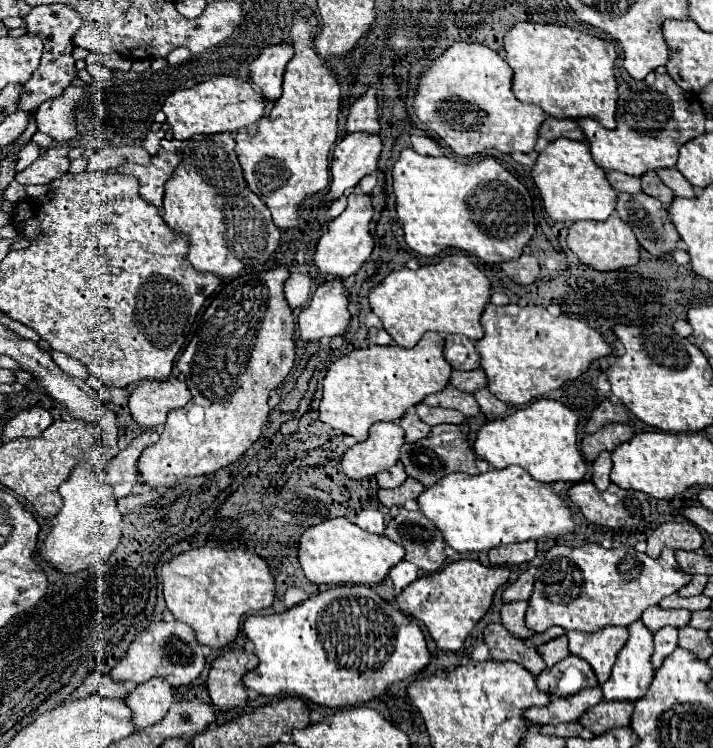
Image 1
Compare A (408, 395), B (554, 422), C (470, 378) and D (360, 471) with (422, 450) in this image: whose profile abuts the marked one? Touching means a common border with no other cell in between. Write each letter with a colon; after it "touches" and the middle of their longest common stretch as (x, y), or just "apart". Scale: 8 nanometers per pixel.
A: apart
B: touches (474, 450)
C: apart
D: touches (400, 451)

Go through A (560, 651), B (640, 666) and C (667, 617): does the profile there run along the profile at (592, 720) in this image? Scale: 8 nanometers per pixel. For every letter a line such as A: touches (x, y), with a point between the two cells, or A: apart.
A: apart
B: touches (618, 700)
C: apart

